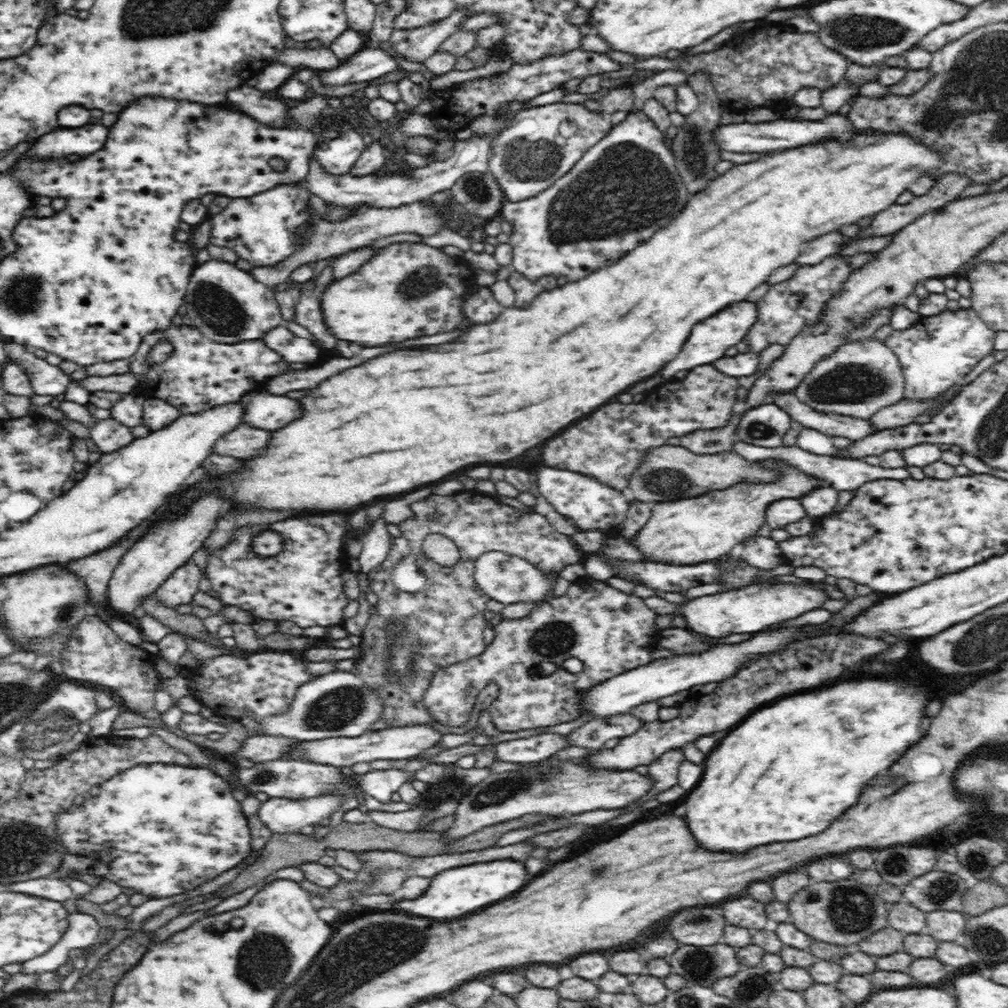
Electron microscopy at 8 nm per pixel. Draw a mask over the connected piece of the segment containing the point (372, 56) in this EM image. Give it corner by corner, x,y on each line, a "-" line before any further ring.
361,49
338,68
320,71
323,86
342,86
374,80
398,68
398,62
382,50

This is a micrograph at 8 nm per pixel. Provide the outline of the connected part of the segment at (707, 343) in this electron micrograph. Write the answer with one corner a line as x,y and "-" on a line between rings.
736,302
730,304
724,312
718,312
716,316
702,320
700,324
696,324
696,328
692,328
692,336
688,340
688,344
684,344
684,348
680,350
680,356
676,356
676,360
670,360
662,370
662,378
672,378
676,372
680,370
692,370
694,366
702,366
702,364
710,364
718,358
724,356
724,352
738,344
746,332
750,330
750,326
756,323
756,318
759,319
758,306
752,302

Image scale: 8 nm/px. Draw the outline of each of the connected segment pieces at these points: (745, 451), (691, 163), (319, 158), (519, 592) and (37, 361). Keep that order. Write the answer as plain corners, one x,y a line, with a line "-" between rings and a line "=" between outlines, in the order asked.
736,440
734,442
734,452
738,453
746,460
756,461
782,461
808,476
821,481
822,486
832,487
837,491
840,490
856,490
862,484
878,479
897,479
903,480
910,478
909,472
905,468
884,468
880,465
874,466
863,461
863,459
843,459
842,457
824,456
822,454
812,454
807,450
793,446
779,446
776,448
766,448
761,446
754,446
=
705,74
689,76
686,84
690,85
696,93
700,108
684,116
684,125
676,127
676,135
669,138
667,143
668,151
673,154
676,168
684,186
688,188
690,194
696,194
702,188
706,188
710,184
710,180
714,180
718,176
718,174
714,174
714,166
722,160
720,158
722,150
719,144
713,140
713,134
722,125
720,116
725,109
721,107
719,96
=
343,124
339,137
317,143
311,159
320,165
325,174
350,175
352,167
365,149
362,137
352,127
=
491,551
482,554
475,563
474,579
479,589
490,599
504,604
518,602
543,602
551,586
550,574
546,576
532,564
518,556
509,556
504,552
=
2,340
6,350
7,360
22,366
22,371
28,375
33,394
38,396
58,396
67,390
68,375
62,373
58,366
52,366
44,359
38,358
26,346
14,343
12,340

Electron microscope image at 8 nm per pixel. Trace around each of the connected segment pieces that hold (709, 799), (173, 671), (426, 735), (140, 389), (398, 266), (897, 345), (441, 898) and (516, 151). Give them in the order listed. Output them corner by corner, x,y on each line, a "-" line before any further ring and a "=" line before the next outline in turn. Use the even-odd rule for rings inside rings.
862,676
808,694
790,696
758,710
732,730
708,756
702,782
686,798
690,832
704,848
744,852
754,846
800,840
826,830
850,804
856,804
872,776
886,772
922,738
922,720
926,718
924,710
930,690
930,682
920,676
=
259,654
242,658
234,655
219,655
201,662
196,660
197,667
183,666
170,663
166,659
155,656
155,672
160,679
182,677
192,681
192,696
204,707
211,708
216,715
239,720
245,715
252,718
264,718
270,714
286,712
296,688
314,676
304,672
304,662
296,660
290,654
=
404,725
392,728
377,726
355,737
332,737
320,740
297,741
288,748
284,758
312,761
316,764
325,764
333,767
352,767
358,762
372,762
372,760
401,760
411,759
412,756
423,754
432,744
436,744
444,734
435,726
430,725
=
172,324
166,331
151,332
150,335
144,336
144,339
138,345
135,354
127,359
128,373
132,373
136,377
136,386
132,388
131,393
144,399
158,398
164,400
172,407
178,408
182,415
195,415
204,412
205,409
216,408
217,405
240,402
247,392
261,389
254,388
254,384
264,384
264,382
268,382
270,378
274,378
278,374
290,372
290,364
284,362
282,356
278,356
274,350
270,350
263,339
247,340
236,344
217,343
204,336
192,325
-
162,340
166,340
172,345
173,350
170,356
160,365
148,367
144,363
146,354
154,344
158,344
=
422,241
390,243
375,250
354,274
330,283
322,298
324,324
336,338
362,346
450,332
462,322
460,280
472,276
473,269
464,260
=
972,307
944,311
932,317
921,316
908,329
893,331
883,340
899,357
903,367
903,398
929,401
942,396
994,350
995,331
980,319
=
492,860
486,864
480,862
480,864
462,866
462,868
450,868
432,878
432,884
424,896
416,898
416,900
400,902
392,910
414,914
414,916
426,916
426,918
434,918
434,920
452,920
452,918
460,918
464,914
478,912
498,900
508,898
510,894
518,892
526,882
528,882
528,872
526,872
524,864
516,862
516,860
496,860
496,862
=
558,102
518,112
491,142
488,168
506,200
518,202
540,194
565,176
592,145
598,144
613,125
584,104

